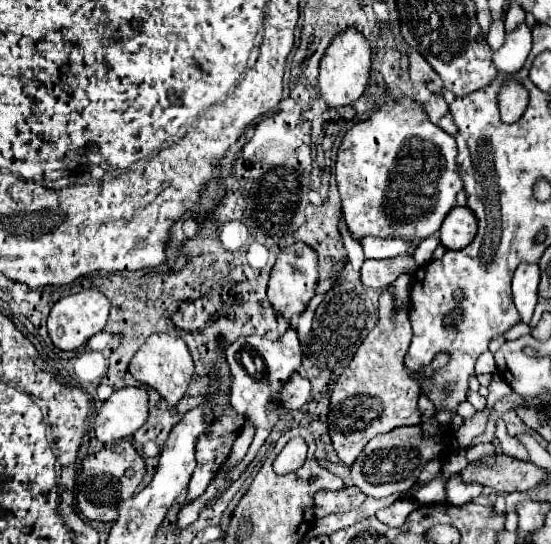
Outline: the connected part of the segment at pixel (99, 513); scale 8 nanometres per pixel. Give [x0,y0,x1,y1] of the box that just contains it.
[76,441,146,523]

